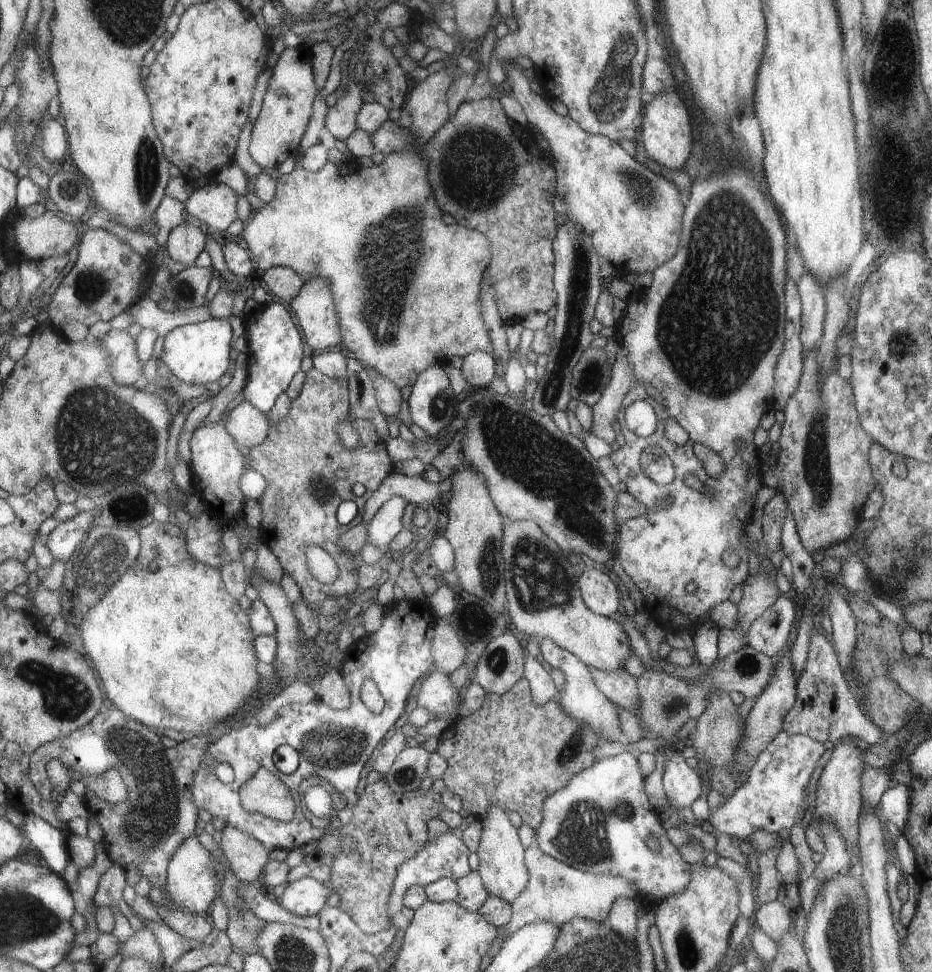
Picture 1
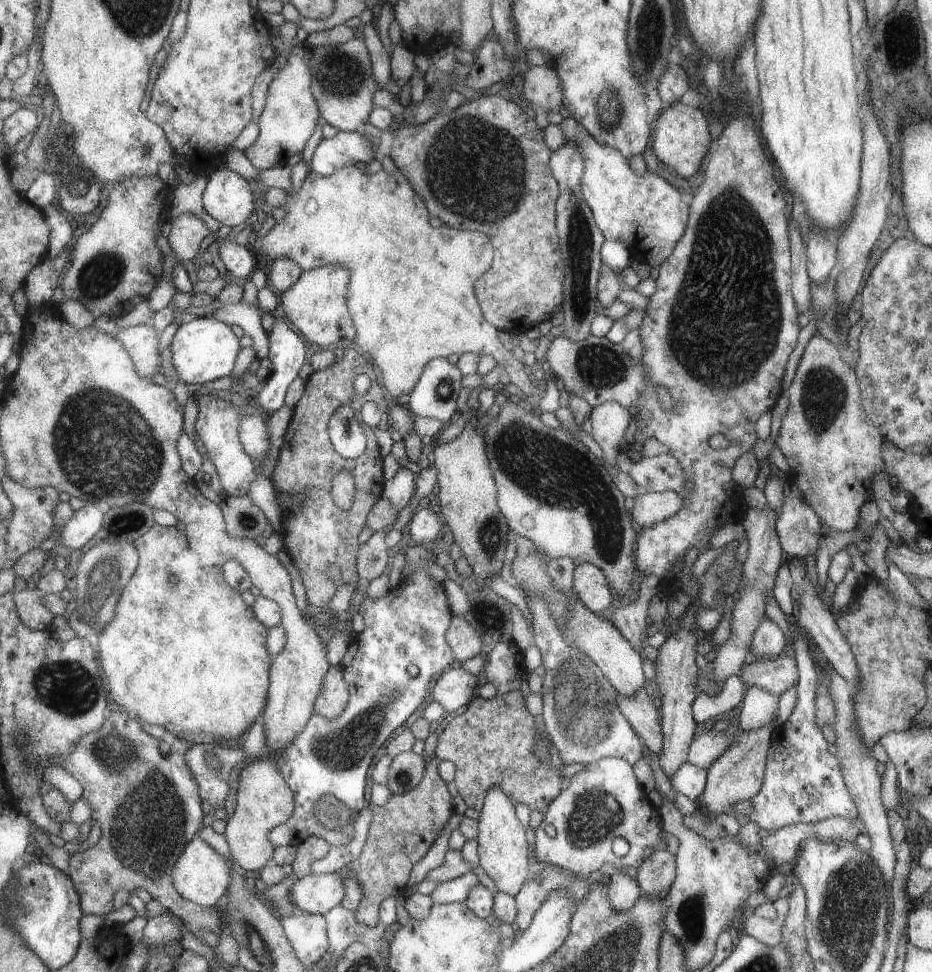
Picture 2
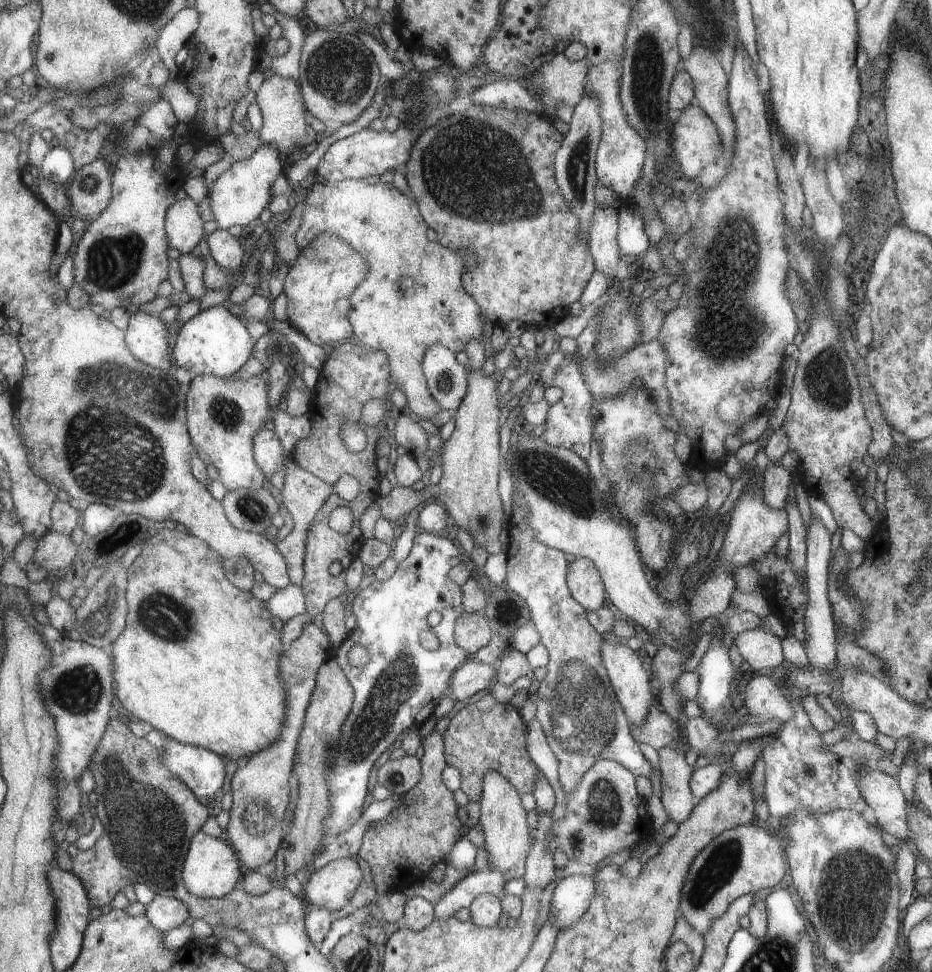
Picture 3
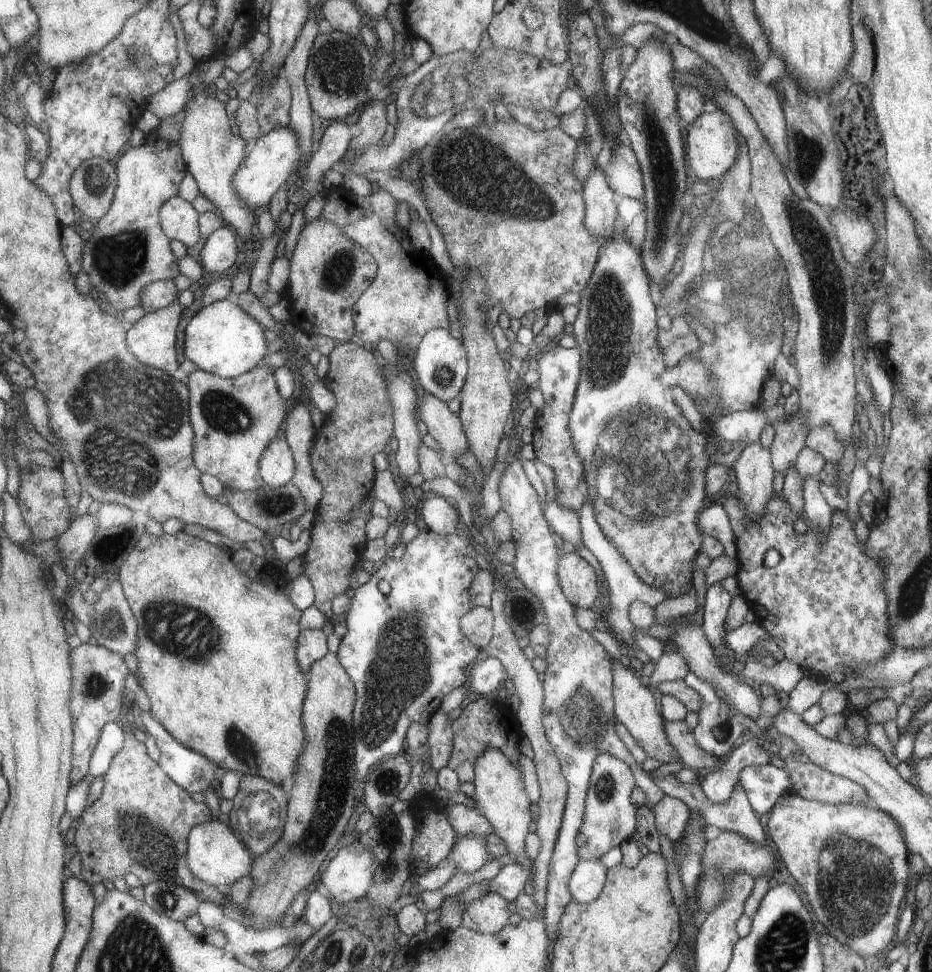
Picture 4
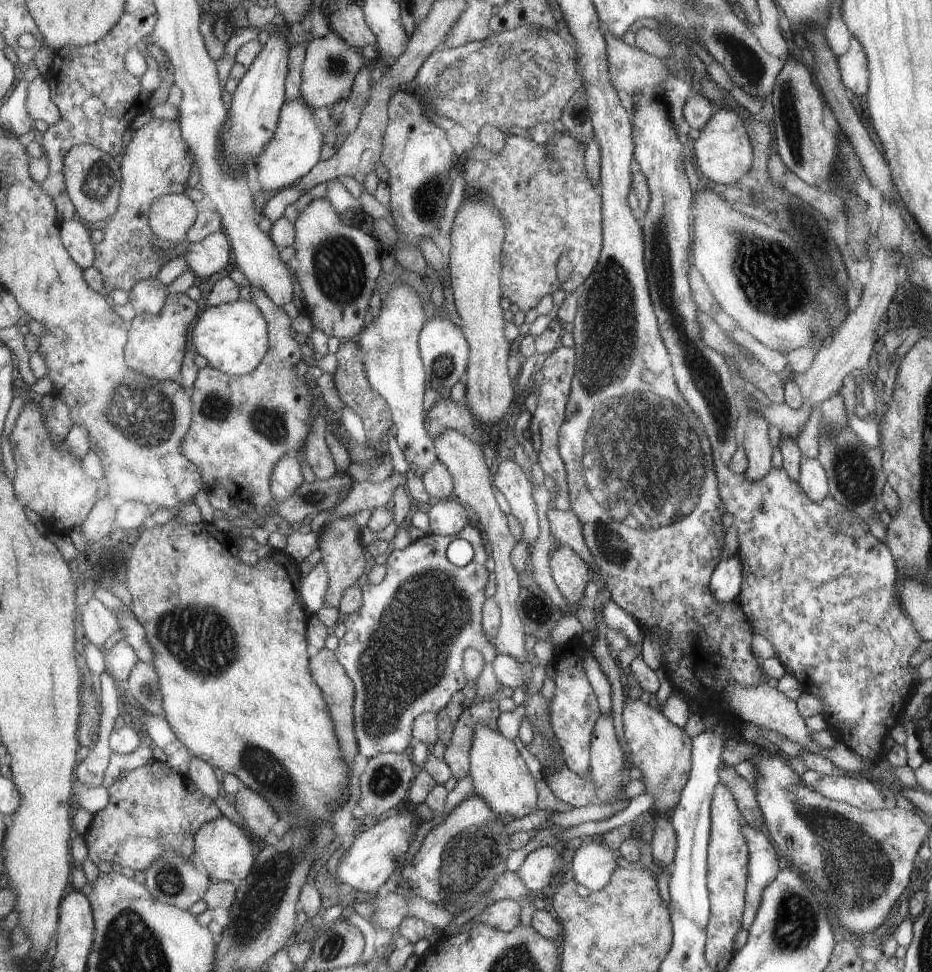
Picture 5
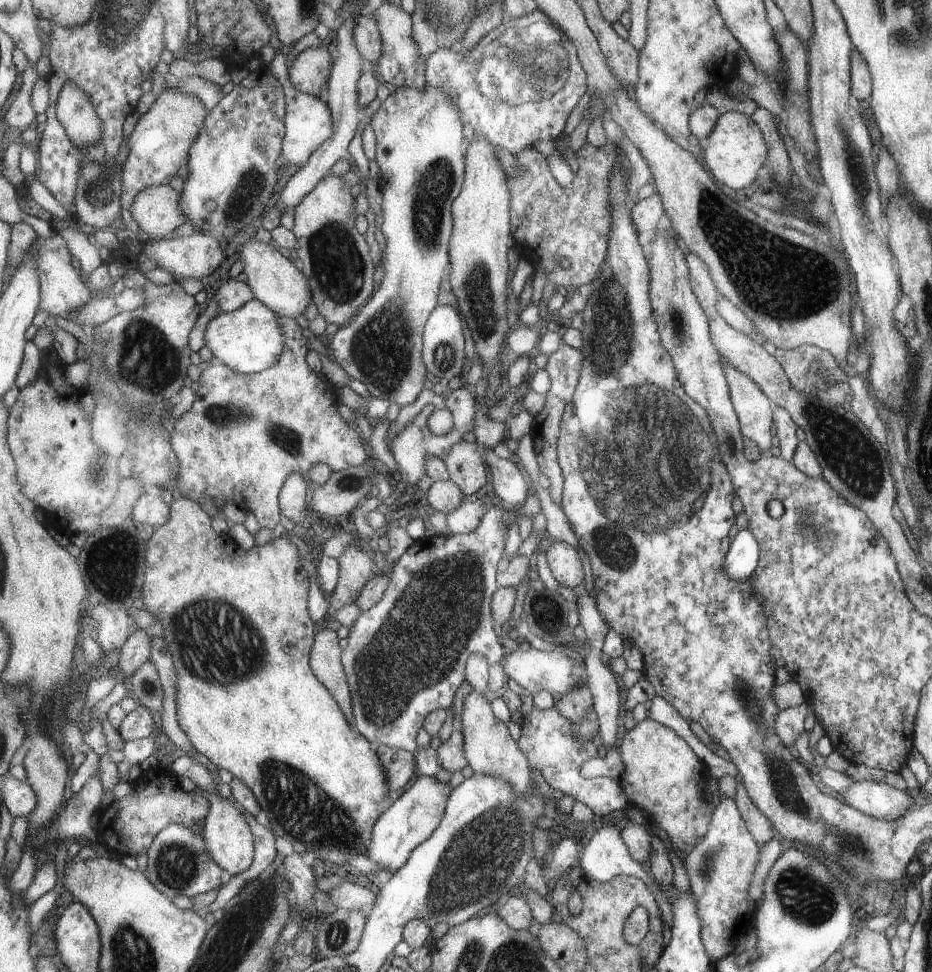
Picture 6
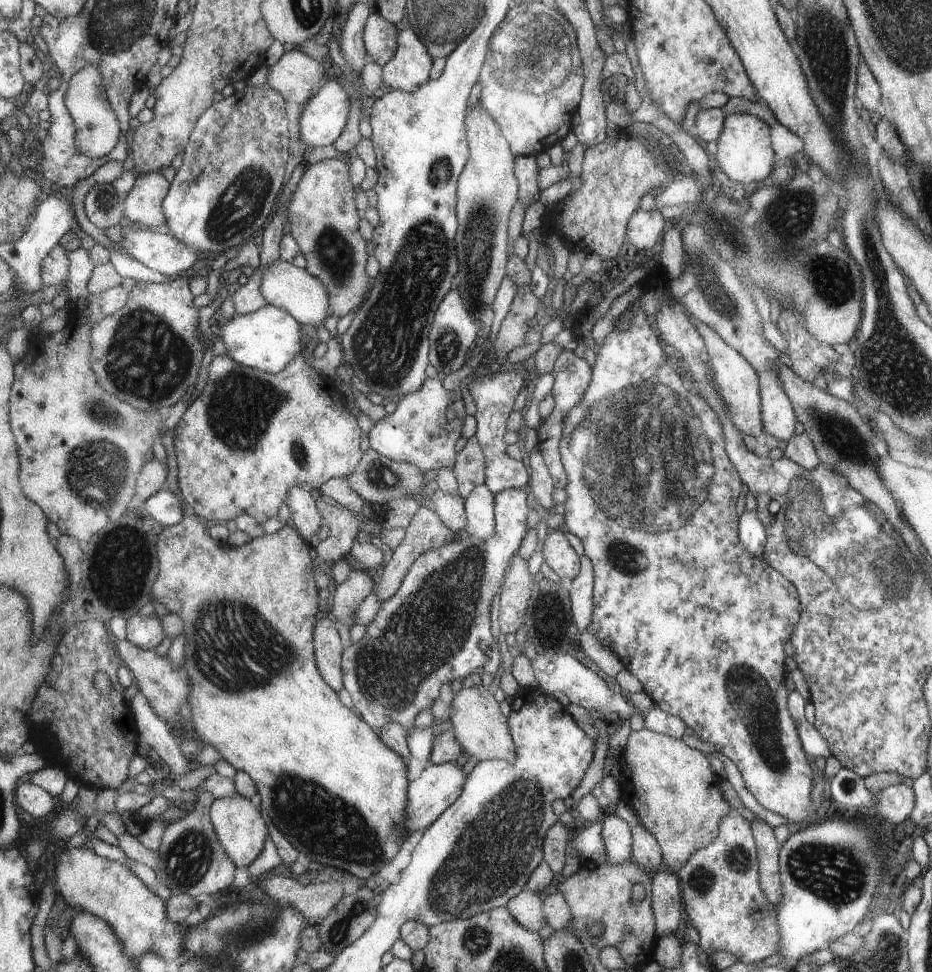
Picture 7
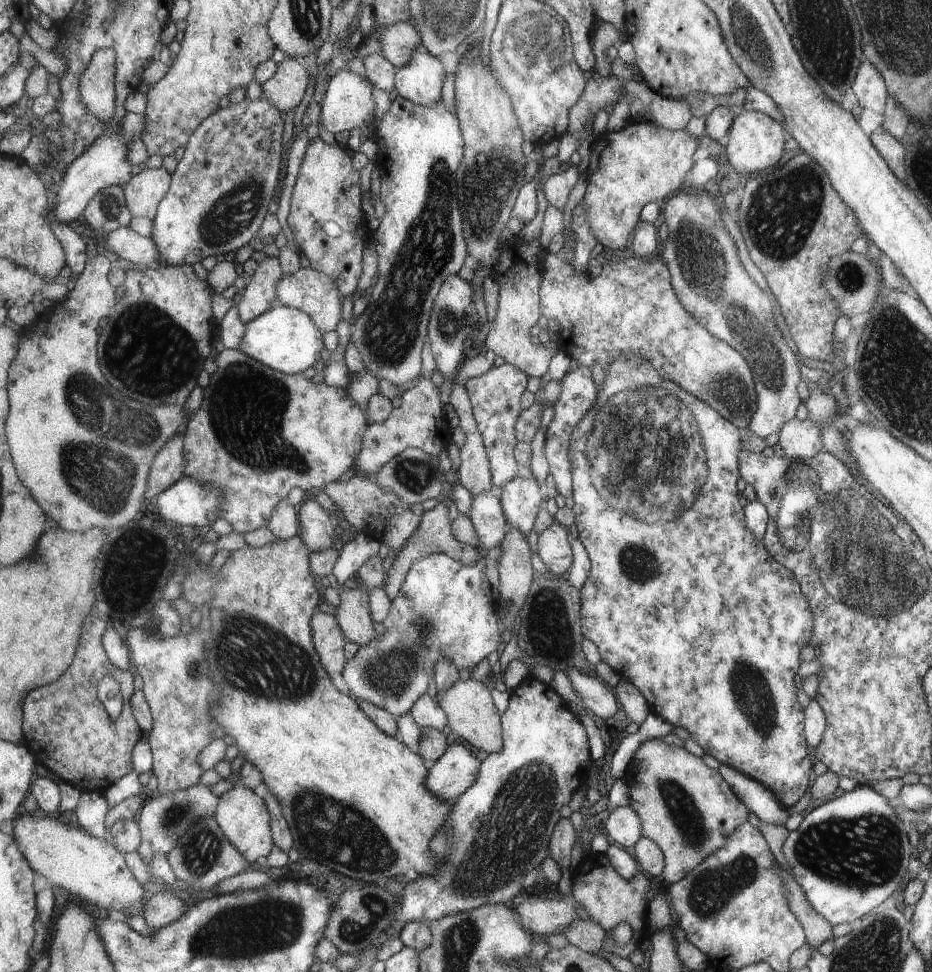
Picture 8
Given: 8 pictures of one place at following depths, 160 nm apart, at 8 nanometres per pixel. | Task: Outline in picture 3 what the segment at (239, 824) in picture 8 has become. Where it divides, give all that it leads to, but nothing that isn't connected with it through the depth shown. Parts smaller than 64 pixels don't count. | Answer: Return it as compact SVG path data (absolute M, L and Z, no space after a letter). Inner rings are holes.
M201 830L192 838L184 864L184 881L187 888L197 896L221 898L240 886L243 879L241 863L240 856L231 842L221 837L215 838Z

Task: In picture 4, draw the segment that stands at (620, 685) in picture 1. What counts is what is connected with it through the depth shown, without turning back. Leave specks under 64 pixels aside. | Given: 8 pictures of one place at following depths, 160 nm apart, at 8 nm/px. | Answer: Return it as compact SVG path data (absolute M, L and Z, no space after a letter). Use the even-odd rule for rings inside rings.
M664 720L663 734L669 746L677 752L679 761L684 768L693 769L694 772L713 771L721 767L724 758L717 758L702 750L695 740L693 730L684 721L667 722Z

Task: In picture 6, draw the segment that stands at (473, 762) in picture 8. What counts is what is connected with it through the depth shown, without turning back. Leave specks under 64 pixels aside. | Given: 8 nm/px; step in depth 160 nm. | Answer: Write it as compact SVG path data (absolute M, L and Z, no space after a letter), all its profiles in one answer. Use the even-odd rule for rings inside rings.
M416 775L403 793L372 826L372 837L366 848L365 857L375 864L388 868L391 872L403 866L408 860L409 853L426 838L429 838L433 829L440 824L449 794L451 794L446 784L448 782L438 781L435 777Z

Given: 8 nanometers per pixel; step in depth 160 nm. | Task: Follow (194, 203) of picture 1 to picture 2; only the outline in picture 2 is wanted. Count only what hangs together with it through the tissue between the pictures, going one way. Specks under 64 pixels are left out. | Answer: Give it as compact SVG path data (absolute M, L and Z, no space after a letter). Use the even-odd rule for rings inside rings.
M217 165L209 176L208 185L204 192L205 210L221 224L235 228L241 222L254 221L255 196L247 183L247 179L238 172L231 170L227 165Z

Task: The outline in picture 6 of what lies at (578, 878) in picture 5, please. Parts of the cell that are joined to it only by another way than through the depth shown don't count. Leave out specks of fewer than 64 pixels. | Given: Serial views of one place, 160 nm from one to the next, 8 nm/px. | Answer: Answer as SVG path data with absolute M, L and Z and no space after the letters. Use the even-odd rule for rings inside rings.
M605 824L597 829L589 838L587 844L582 848L581 856L577 861L582 870L583 879L593 879L597 882L605 882L617 875L629 875L641 879L651 893L653 893L655 903L659 908L659 913L661 913L661 921L664 925L671 926L673 915L669 899L663 891L658 889L652 878L647 876L647 874L641 869L642 864L631 858L627 846L625 846L625 843L621 838L620 831L617 830L614 825ZM657 894L659 894L659 896L657 896Z

